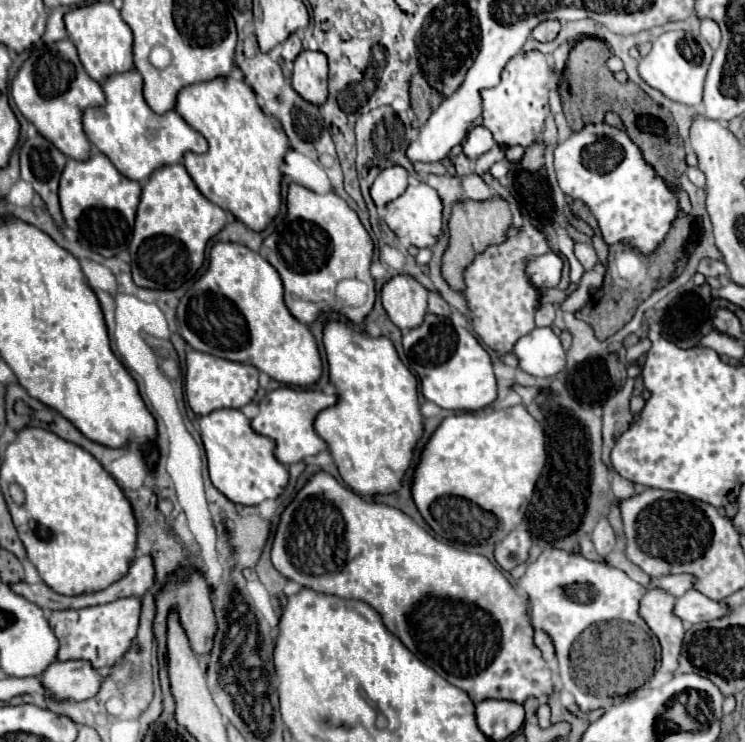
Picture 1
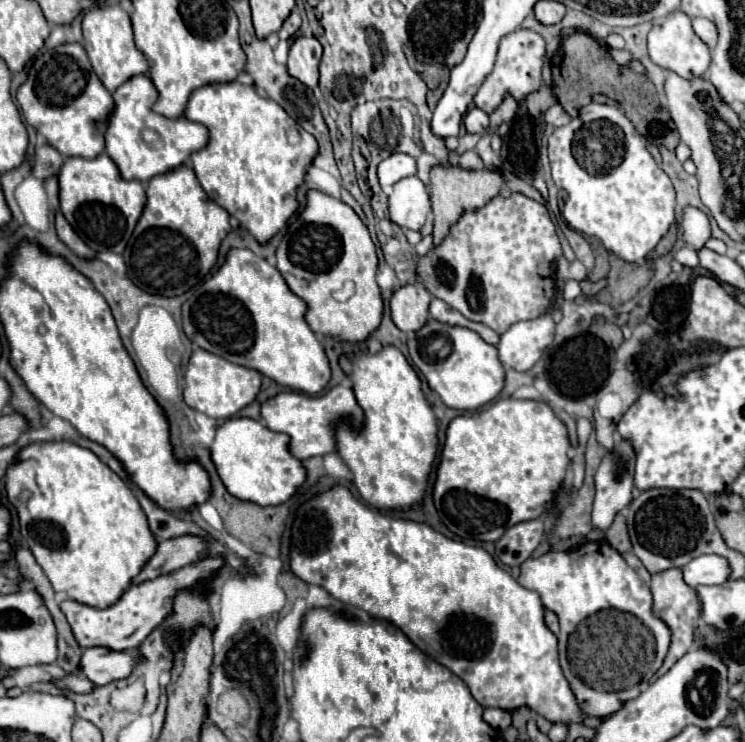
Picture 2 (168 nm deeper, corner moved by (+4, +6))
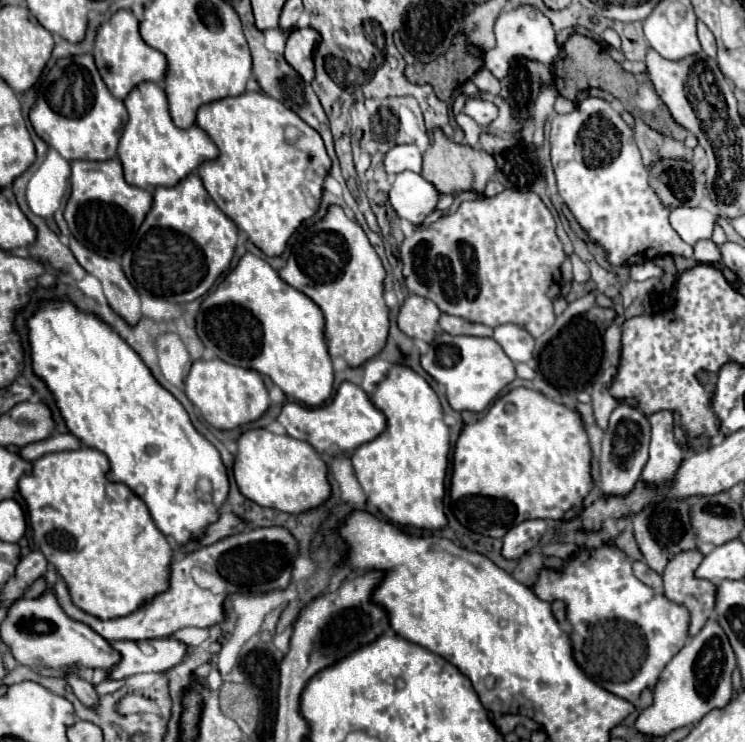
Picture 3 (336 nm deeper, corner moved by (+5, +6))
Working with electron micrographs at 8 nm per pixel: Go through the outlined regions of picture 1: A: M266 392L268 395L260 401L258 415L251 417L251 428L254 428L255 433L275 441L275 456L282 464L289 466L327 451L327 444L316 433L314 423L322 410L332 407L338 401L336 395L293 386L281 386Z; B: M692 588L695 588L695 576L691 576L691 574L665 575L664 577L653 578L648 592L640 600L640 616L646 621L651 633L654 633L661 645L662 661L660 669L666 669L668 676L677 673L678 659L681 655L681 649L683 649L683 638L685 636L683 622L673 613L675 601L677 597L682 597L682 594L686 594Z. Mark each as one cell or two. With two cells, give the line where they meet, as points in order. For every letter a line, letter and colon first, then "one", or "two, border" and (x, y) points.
A: one
B: two, border (650, 587), (663, 588), (676, 597)

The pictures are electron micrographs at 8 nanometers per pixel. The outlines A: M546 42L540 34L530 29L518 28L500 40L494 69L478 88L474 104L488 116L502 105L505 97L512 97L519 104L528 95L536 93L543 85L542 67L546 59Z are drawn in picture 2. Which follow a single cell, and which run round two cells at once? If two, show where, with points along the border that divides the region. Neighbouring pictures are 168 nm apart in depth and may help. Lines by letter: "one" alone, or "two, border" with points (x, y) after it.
A: one

